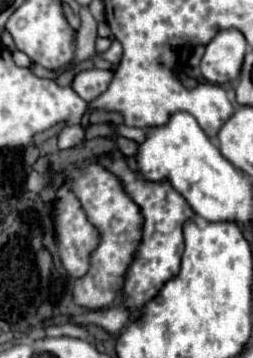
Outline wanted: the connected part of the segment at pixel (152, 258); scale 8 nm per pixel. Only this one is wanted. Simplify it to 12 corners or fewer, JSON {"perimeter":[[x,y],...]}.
{"perimeter":[[99,161],[145,217],[125,277],[135,313],[177,275],[181,225],[193,209],[167,181]]}

